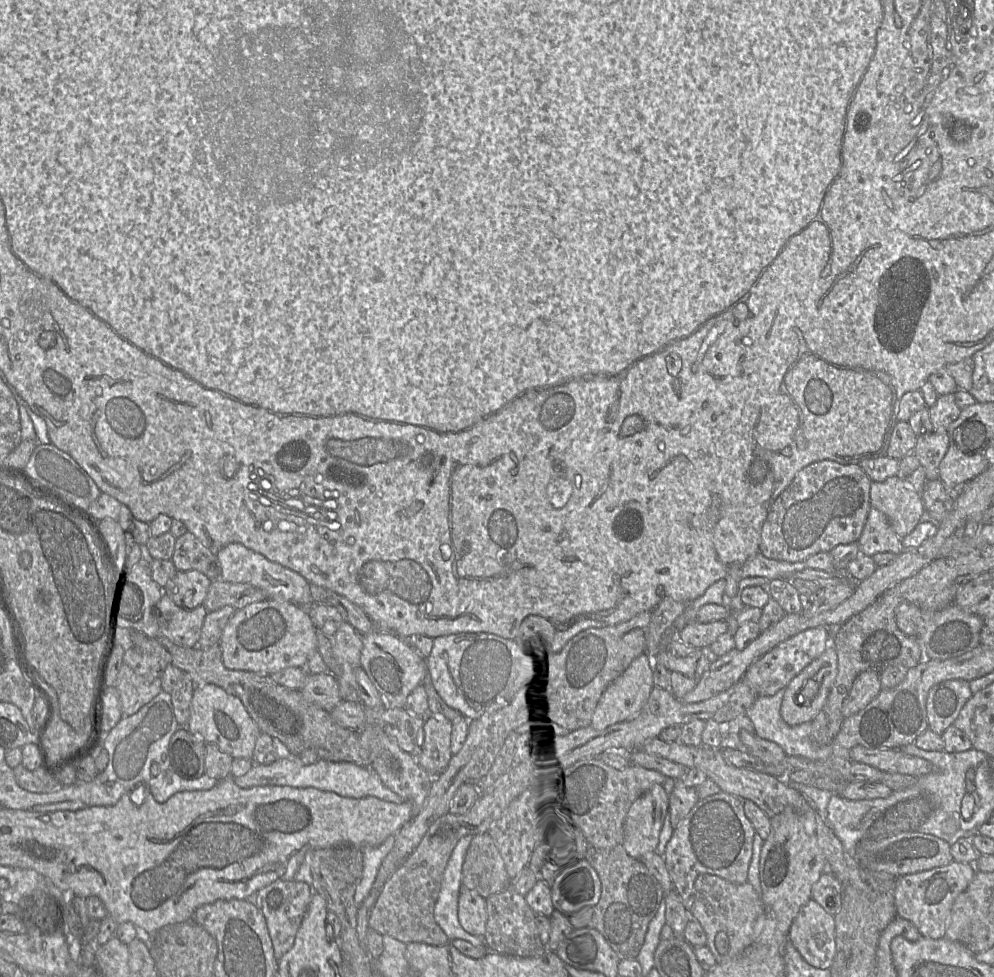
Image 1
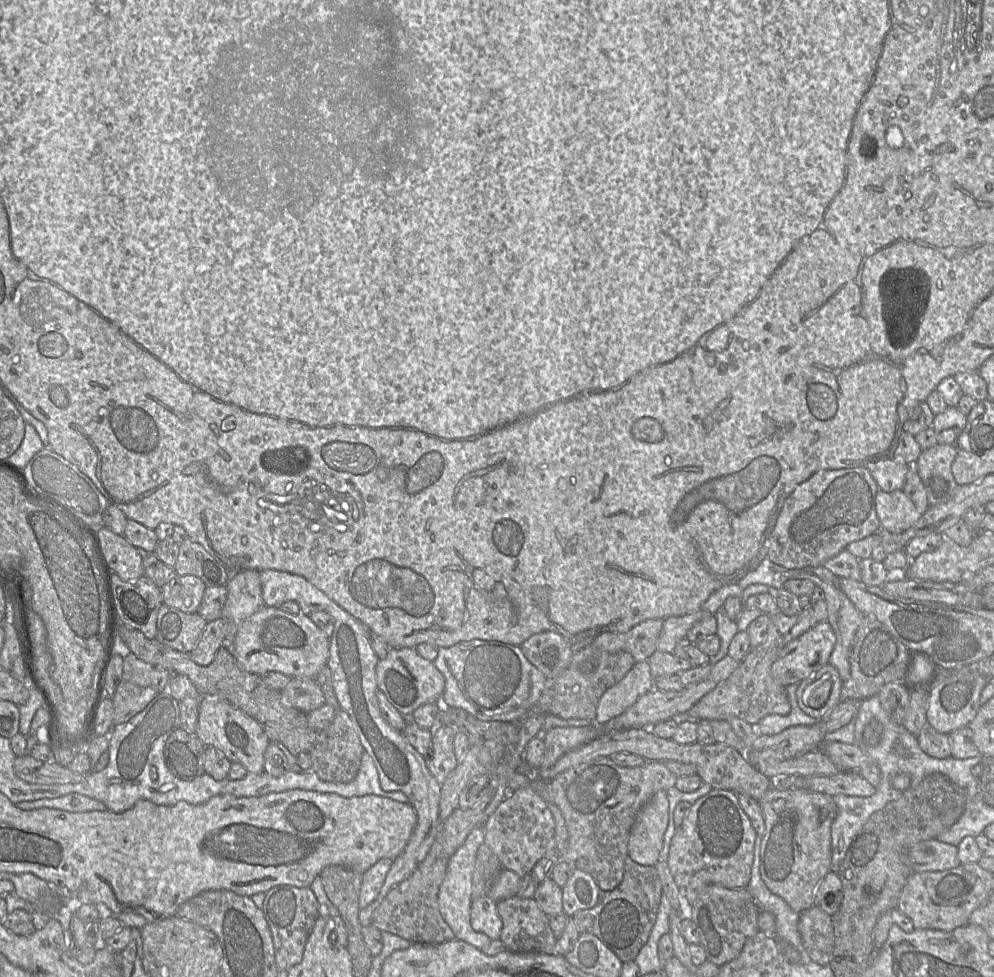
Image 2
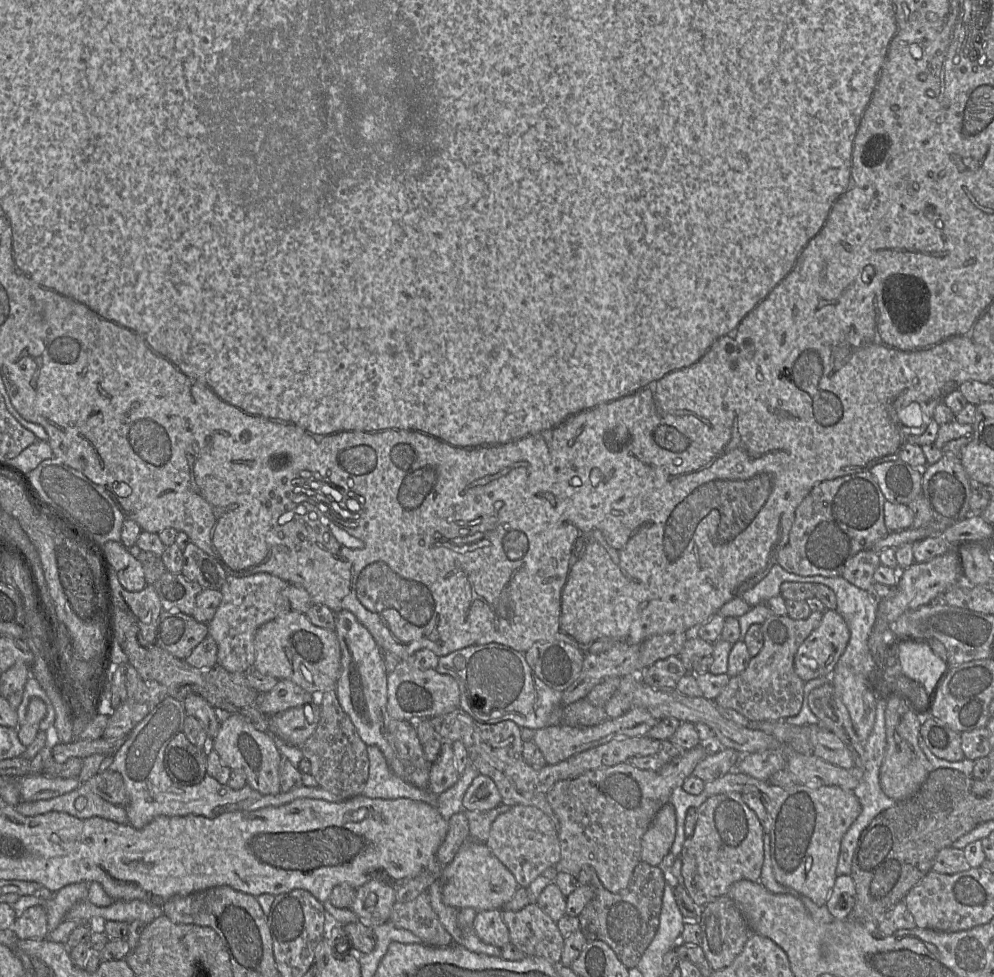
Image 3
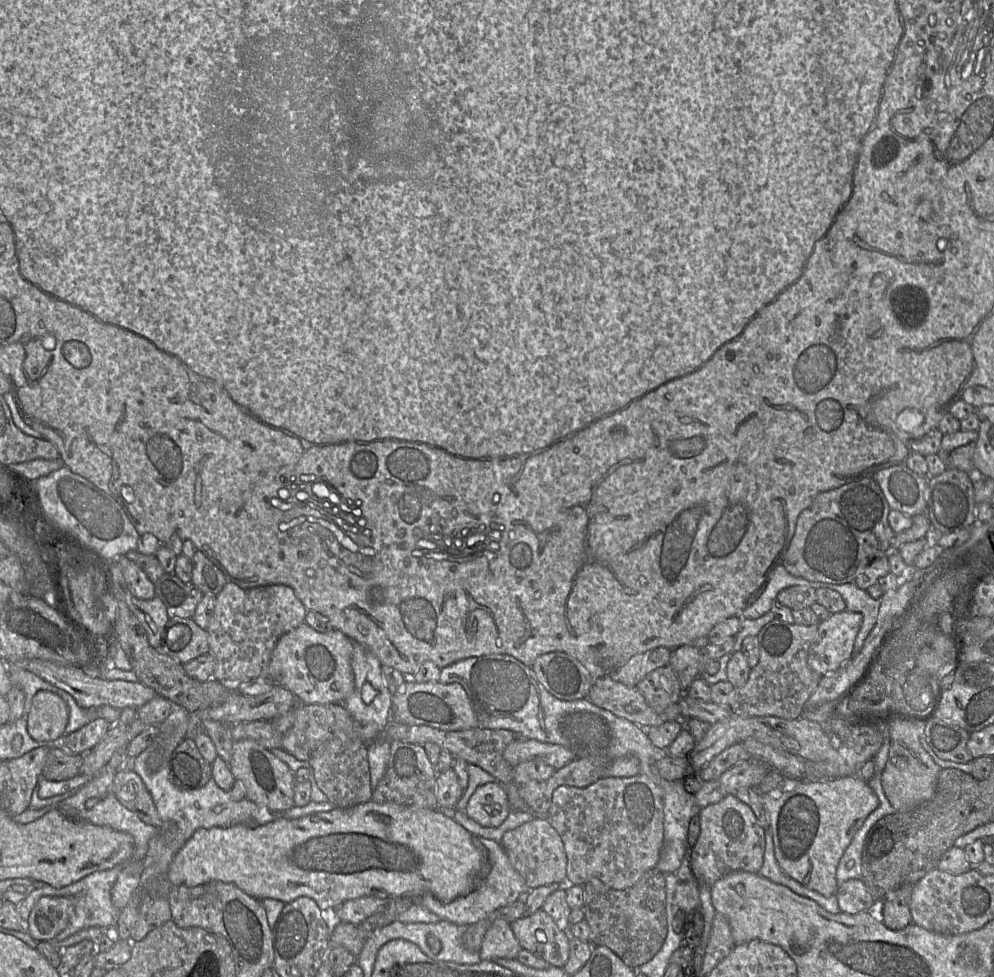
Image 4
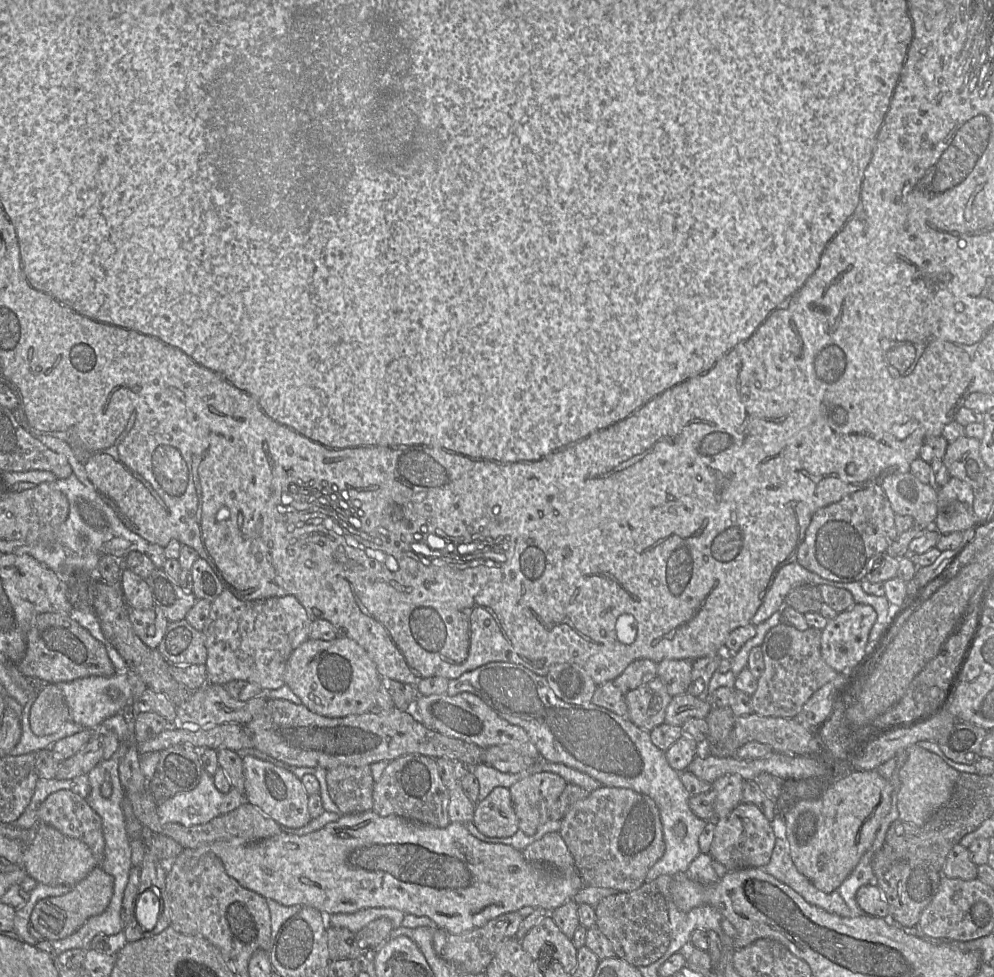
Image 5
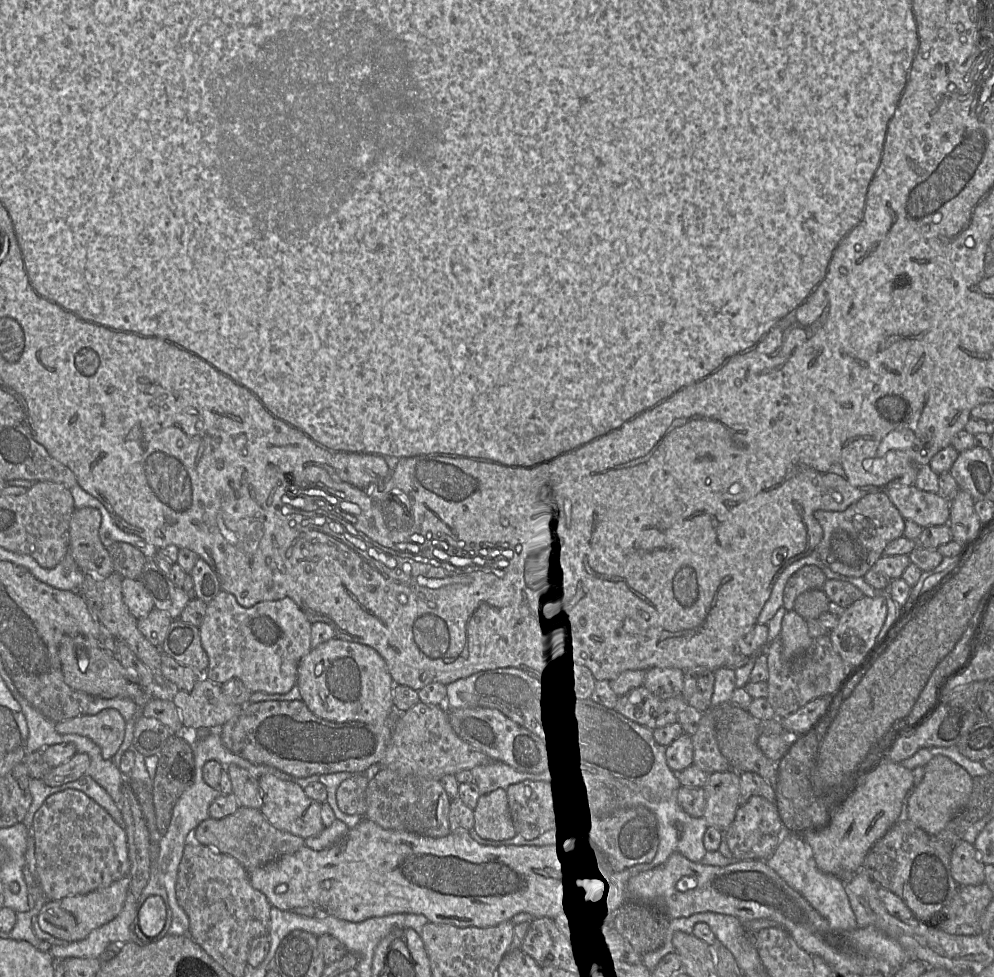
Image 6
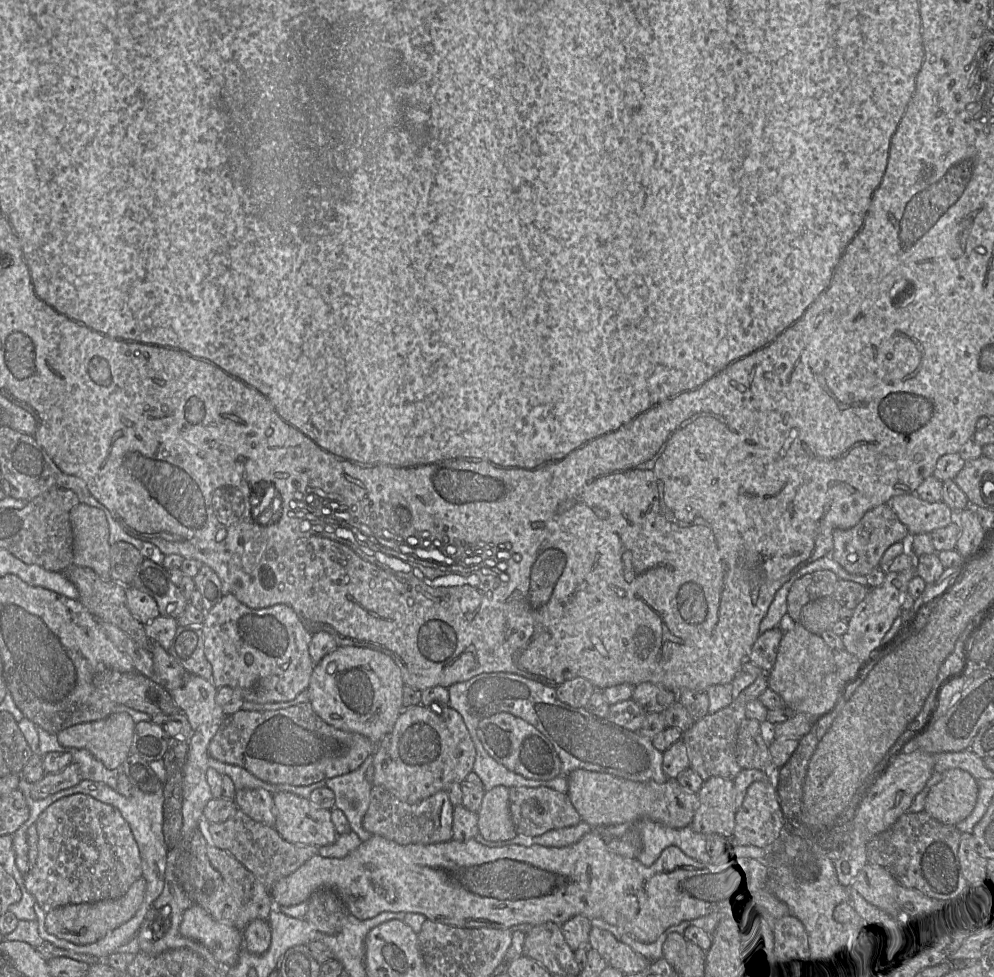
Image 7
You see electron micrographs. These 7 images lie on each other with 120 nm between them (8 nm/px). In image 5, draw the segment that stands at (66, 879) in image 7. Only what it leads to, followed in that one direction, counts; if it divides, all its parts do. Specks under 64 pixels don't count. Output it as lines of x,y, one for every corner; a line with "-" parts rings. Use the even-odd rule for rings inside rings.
59,790
49,795
37,811
39,823
84,842
99,864
102,862
105,850
102,820
85,799
70,790

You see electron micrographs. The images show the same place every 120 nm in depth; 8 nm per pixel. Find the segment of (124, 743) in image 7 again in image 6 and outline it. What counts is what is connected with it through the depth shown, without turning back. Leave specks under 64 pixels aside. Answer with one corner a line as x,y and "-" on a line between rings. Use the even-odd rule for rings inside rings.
105,709
95,715
82,715
55,724
59,734
78,734
97,744
105,760
118,751
126,731
126,721
119,711

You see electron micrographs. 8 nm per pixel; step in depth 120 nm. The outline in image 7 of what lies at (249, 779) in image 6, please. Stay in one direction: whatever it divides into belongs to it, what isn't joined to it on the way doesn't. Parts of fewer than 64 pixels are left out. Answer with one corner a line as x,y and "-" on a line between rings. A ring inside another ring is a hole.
262,788
237,790
234,801
253,820
275,826
273,794
269,791

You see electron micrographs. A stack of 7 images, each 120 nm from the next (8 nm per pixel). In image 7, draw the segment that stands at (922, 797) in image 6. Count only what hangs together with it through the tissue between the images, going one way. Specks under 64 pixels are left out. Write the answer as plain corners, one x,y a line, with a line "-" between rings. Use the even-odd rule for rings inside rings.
958,768
946,770
925,797
924,812
945,825
955,826
974,809
977,781

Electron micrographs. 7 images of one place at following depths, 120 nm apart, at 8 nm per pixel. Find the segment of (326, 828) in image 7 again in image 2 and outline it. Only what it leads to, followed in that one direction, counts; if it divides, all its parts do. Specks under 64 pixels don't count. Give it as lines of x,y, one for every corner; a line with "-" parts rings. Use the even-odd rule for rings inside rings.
212,695
201,696
198,709
198,723
195,735
206,747
216,748
231,763
237,762
242,764
249,773
260,774
264,772
264,755
271,741
261,725
254,718

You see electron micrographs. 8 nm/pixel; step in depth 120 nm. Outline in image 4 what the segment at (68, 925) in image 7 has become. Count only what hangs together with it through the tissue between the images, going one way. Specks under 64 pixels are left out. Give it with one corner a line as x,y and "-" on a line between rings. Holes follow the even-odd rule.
41,897
31,910
27,933
37,942
53,941
69,923
73,900
69,897

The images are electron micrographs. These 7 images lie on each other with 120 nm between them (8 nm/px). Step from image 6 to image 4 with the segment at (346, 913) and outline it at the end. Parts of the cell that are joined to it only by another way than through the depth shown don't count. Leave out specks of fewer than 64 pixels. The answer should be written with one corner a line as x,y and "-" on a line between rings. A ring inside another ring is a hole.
372,800
294,820
279,818
255,827
236,824
197,829
175,854
167,878
171,886
194,887
212,881
233,883
260,901
269,898
286,904
299,897
309,897
321,911
365,896
381,899
406,897
440,920
462,926
477,923
530,890
499,843
471,834
439,810

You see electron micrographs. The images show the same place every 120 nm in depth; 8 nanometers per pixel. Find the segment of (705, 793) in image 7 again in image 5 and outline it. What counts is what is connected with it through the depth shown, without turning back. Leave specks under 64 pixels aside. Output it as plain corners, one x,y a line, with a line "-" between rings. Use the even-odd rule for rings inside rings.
737,774
724,775
711,783
714,791
714,819
724,818
742,802
745,781

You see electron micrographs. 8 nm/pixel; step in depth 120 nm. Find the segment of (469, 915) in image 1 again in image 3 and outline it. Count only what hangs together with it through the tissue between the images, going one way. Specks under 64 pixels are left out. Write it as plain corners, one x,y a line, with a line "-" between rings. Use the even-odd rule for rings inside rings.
502,910
477,912
473,930
484,943
502,948
510,942
509,931
501,916

